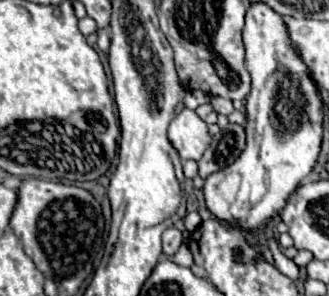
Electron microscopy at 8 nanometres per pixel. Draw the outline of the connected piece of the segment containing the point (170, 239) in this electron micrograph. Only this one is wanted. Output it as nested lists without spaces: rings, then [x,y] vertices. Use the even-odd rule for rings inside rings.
[[[168,228],[164,234],[162,234],[162,244],[164,244],[164,254],[166,256],[172,256],[180,246],[182,246],[182,242],[184,242],[184,236],[182,236],[182,232],[180,230],[176,230],[176,228]]]

